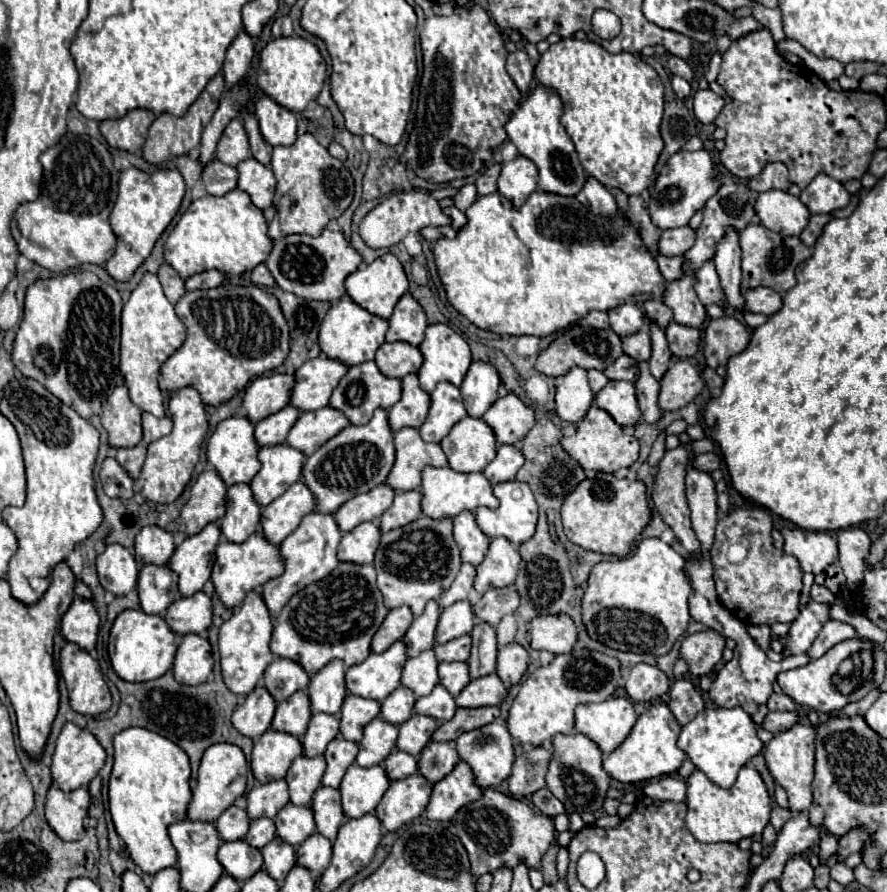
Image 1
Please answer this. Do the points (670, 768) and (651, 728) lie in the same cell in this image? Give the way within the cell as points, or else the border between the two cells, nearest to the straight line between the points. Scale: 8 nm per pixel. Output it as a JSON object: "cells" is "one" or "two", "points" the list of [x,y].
{"cells":"one","points":[[647,747]]}

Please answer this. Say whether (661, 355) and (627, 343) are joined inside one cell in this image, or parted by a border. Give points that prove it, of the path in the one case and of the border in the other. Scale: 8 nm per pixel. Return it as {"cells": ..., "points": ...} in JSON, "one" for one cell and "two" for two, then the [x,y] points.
{"cells":"two","points":[[646,323],[650,327],[650,340],[652,349],[652,355],[650,356],[649,361]]}

